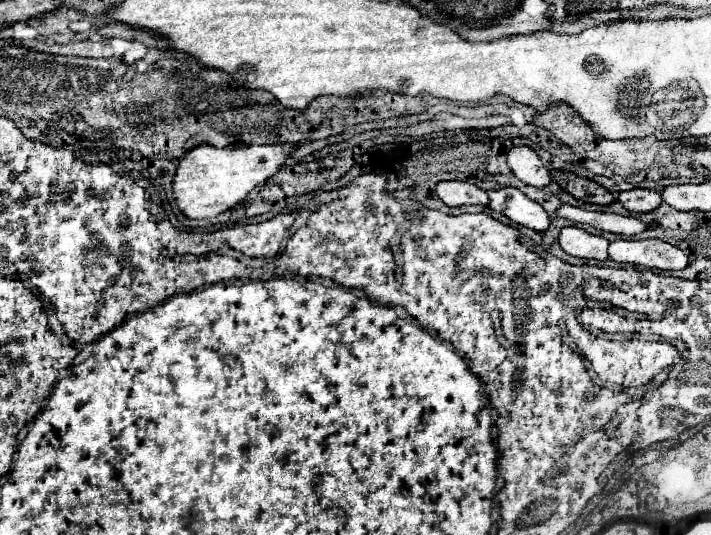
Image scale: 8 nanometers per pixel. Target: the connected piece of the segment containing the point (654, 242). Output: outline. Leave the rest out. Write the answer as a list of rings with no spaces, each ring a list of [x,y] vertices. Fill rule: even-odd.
[[[616,239],[610,243],[608,253],[610,259],[618,263],[636,263],[662,271],[678,271],[688,265],[688,257],[682,253],[682,249],[660,239]]]

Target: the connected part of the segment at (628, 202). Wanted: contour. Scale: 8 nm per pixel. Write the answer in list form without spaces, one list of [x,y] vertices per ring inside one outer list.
[[[630,189],[630,191],[622,191],[618,201],[632,213],[648,213],[662,203],[662,197],[658,191],[652,189]]]

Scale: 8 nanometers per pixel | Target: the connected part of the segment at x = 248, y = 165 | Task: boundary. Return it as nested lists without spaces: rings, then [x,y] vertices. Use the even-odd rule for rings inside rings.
[[[202,143],[190,149],[180,161],[174,177],[174,197],[180,211],[190,219],[212,219],[240,201],[268,177],[284,167],[298,145],[274,143],[274,145],[244,145],[232,143],[224,149]]]

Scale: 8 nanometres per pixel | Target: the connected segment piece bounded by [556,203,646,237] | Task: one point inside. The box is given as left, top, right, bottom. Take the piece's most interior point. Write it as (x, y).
(628, 226)

